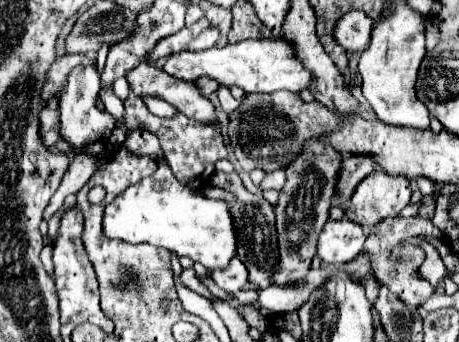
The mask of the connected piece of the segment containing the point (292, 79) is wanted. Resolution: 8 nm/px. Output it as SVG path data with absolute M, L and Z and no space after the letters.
M268 38L268 40L242 40L238 44L226 44L224 48L208 48L200 52L178 52L172 54L164 68L174 78L196 82L200 76L214 78L224 86L240 86L246 92L276 92L290 90L300 92L310 86L312 74L302 66L302 62L294 56L294 48L284 38Z

